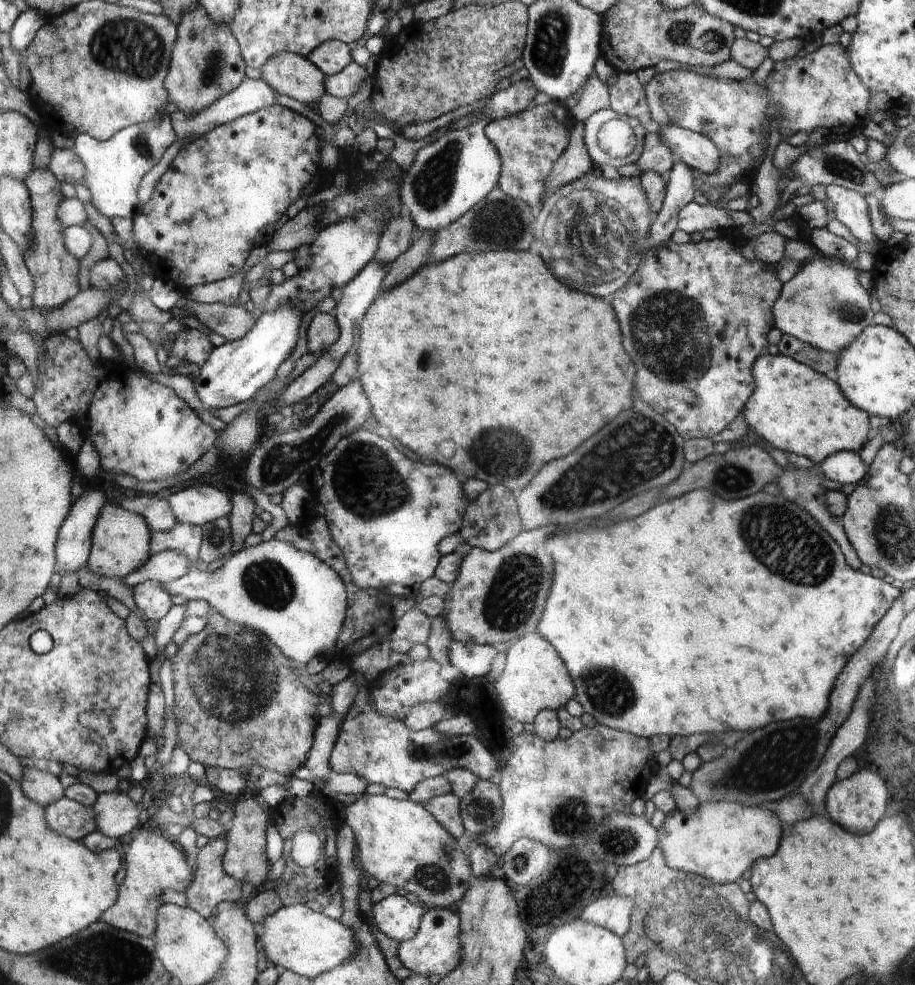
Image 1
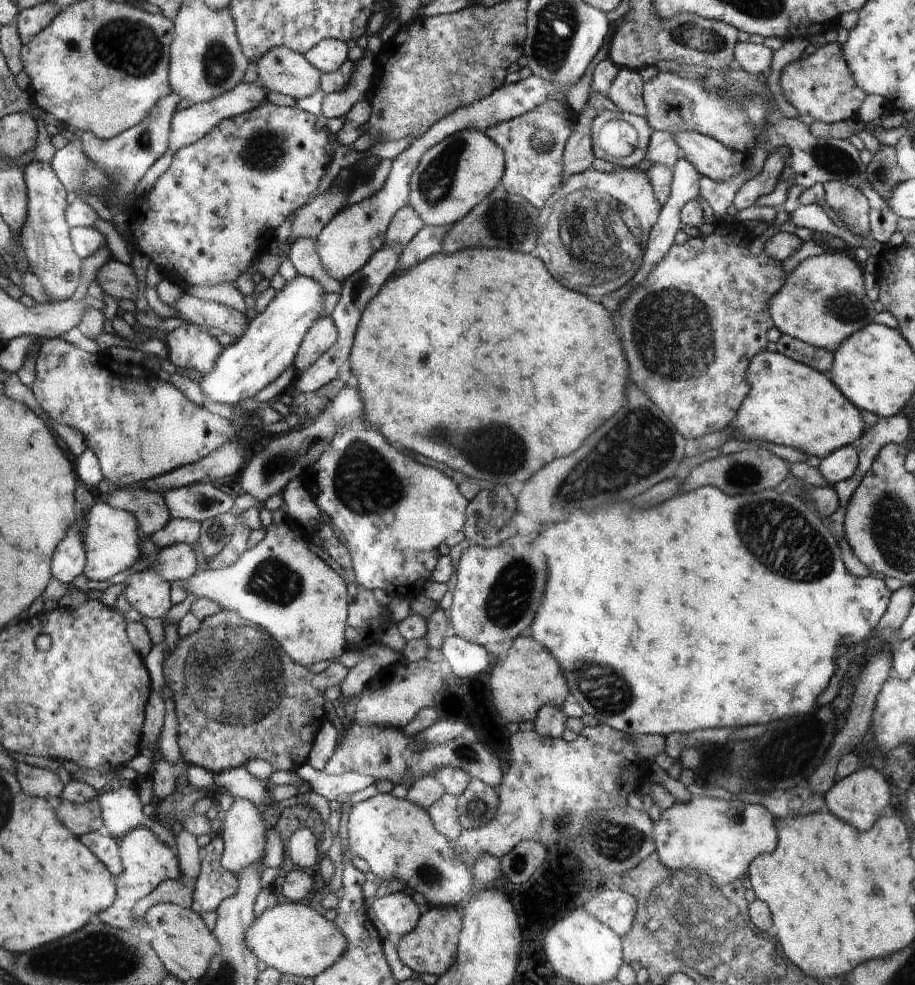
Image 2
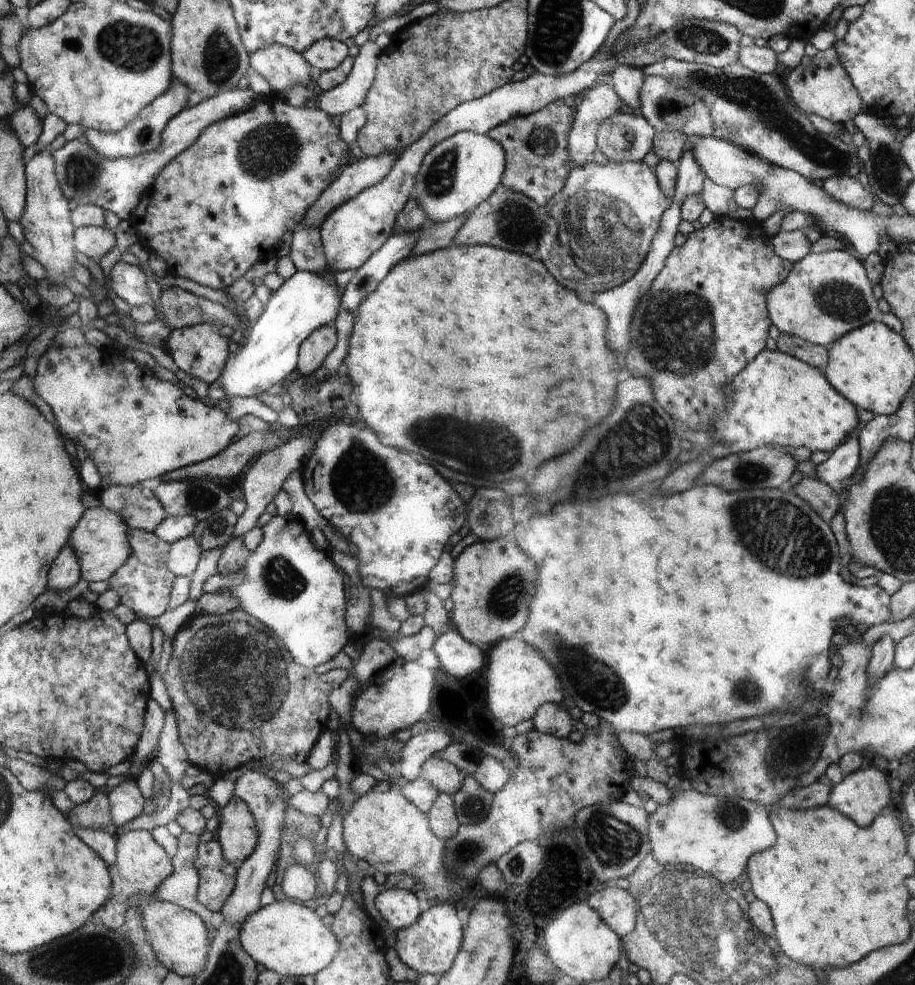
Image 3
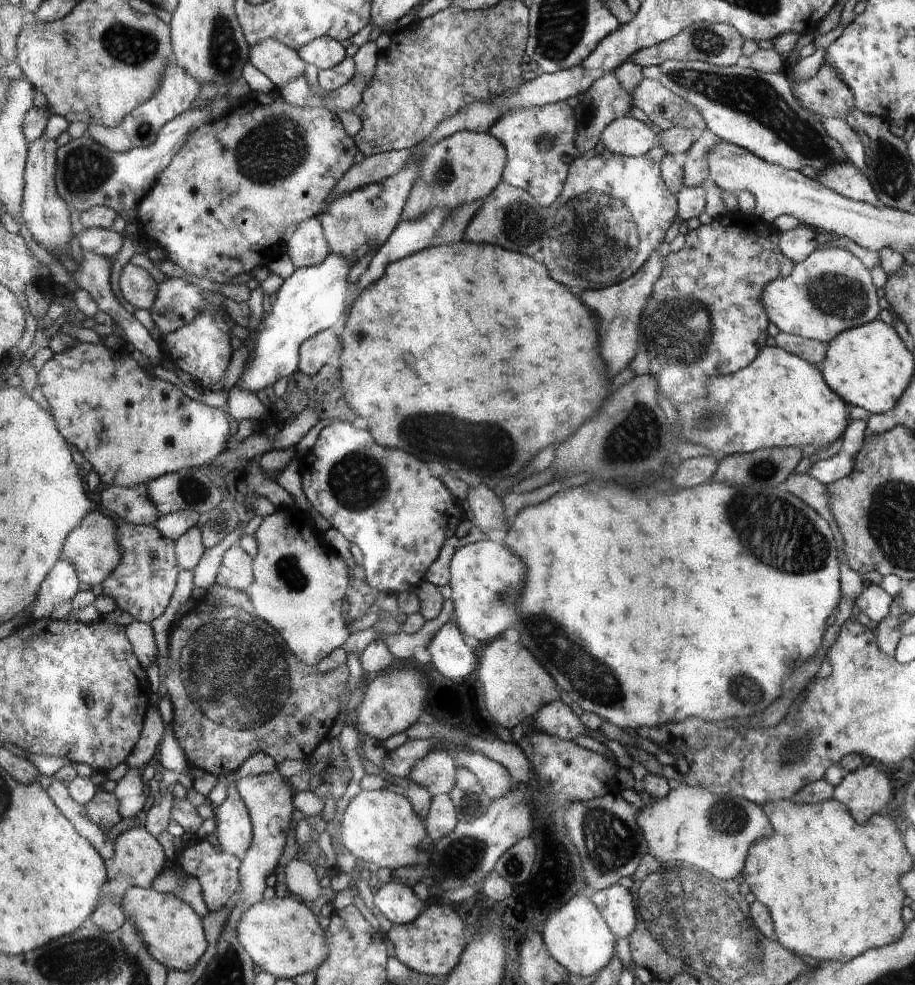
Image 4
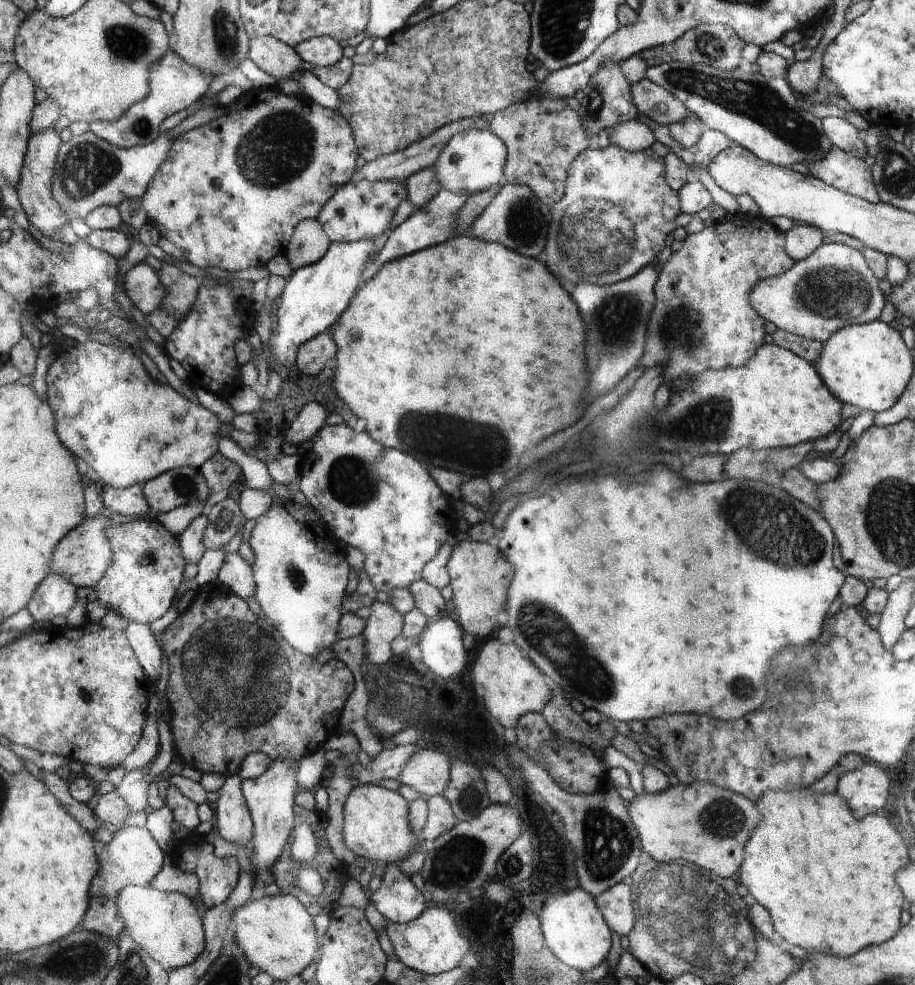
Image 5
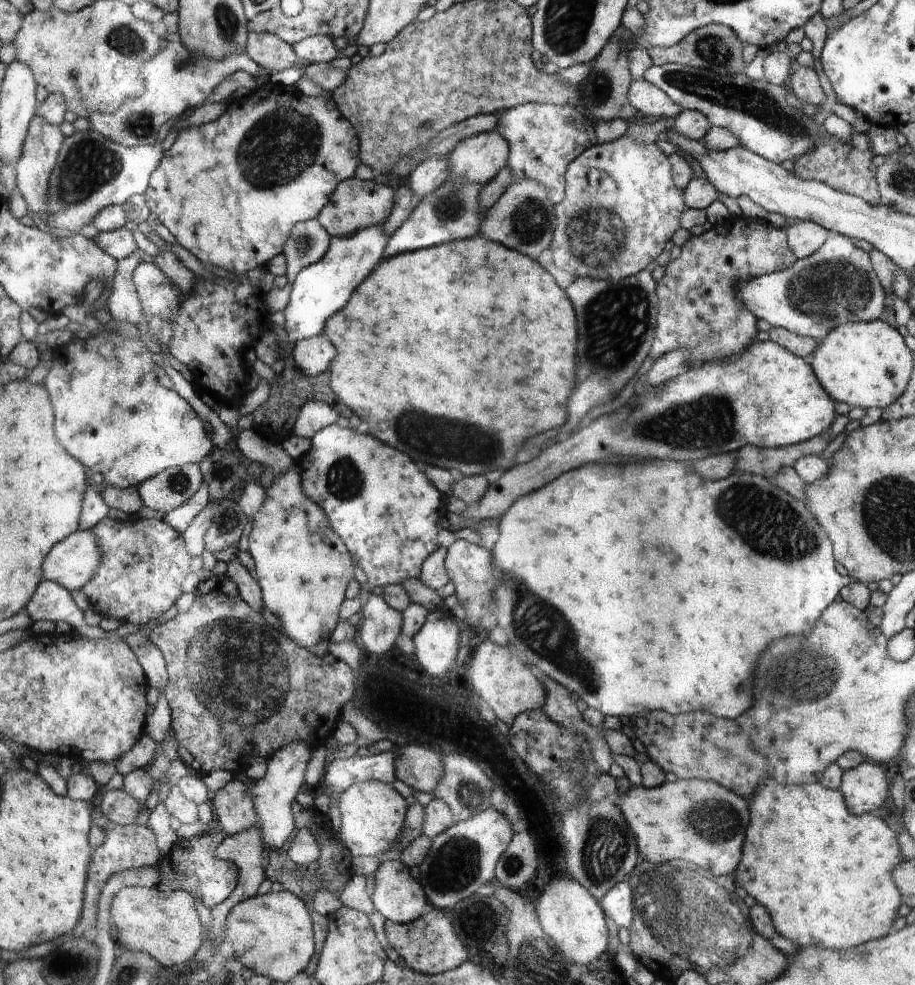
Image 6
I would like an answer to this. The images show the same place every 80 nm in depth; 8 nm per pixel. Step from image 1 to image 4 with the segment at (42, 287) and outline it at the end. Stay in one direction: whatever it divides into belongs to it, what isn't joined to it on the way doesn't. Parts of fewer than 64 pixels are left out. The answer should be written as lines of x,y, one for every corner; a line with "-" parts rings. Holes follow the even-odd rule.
44,135
29,142
25,171
23,174
24,188
21,202
22,220
40,246
49,252
52,249
66,249
74,235
70,221
70,208
65,200
58,196
55,185
57,167
57,145
54,139

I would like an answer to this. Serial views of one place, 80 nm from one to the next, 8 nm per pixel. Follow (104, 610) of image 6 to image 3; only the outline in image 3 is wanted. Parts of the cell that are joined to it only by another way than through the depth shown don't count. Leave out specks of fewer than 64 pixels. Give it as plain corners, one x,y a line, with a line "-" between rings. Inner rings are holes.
132,527
127,530
127,541
131,546
131,556
120,570
108,579
109,588
118,593
120,603
135,612
138,619
158,618
166,612
172,582
176,577
167,567
171,543
164,542
154,531
148,532

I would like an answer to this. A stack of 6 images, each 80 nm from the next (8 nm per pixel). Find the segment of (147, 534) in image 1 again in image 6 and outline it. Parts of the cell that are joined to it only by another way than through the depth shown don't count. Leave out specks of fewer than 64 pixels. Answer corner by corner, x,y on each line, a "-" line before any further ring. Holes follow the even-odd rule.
94,528
76,530
70,538
60,542
52,554
48,554
48,562
44,562
44,578
60,585
67,590
81,590
92,582
100,566
104,562
104,550
100,548
100,540
94,534

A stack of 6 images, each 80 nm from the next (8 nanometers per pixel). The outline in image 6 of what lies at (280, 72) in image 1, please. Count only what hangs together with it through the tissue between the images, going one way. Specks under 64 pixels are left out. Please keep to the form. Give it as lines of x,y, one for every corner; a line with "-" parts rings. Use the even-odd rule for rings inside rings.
252,32
246,52
247,56
269,75
292,68
299,61
293,46
279,40
274,34

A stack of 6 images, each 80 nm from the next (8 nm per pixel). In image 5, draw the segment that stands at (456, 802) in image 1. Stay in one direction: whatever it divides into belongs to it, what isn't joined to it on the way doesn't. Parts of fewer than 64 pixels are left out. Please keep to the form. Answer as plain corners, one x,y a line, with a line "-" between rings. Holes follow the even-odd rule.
442,795
429,797
427,807
427,817
422,829
422,836
429,845
441,834
447,833
457,823
457,820
451,803

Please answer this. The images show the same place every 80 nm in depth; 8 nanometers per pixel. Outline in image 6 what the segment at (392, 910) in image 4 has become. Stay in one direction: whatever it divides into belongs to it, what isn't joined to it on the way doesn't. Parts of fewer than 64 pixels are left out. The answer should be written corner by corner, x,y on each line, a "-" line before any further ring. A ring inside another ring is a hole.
396,859
381,863
376,875
372,878
373,883
376,884
374,894
370,894
372,904
386,920
392,920
398,924
410,924
433,910
434,907
426,902
422,886
414,880
410,873
411,870

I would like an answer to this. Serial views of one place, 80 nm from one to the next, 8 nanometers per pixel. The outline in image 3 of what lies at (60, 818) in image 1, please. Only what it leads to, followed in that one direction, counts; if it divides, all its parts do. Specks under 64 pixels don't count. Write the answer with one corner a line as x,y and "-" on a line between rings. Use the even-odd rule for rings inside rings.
97,790
90,801
80,803
68,810
67,818
72,826
81,826
104,830
108,824
114,824
111,817
111,801
107,790

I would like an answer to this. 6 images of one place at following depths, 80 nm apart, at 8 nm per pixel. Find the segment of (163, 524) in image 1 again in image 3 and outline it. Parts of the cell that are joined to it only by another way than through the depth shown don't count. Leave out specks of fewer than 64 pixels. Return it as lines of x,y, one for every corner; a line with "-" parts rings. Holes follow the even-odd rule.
146,483
109,485
99,497
104,507
122,516
128,528
152,532
167,517
162,504

